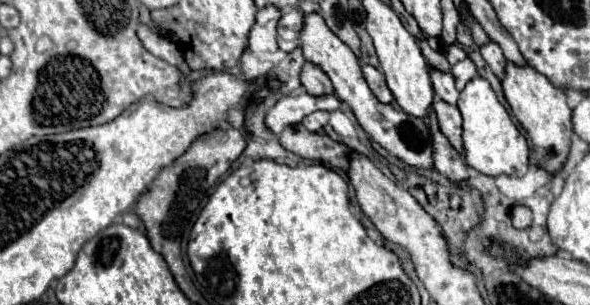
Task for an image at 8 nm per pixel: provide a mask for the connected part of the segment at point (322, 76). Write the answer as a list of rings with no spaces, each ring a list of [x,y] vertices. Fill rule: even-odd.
[[[305,64],[303,72],[301,72],[301,84],[305,86],[305,90],[311,96],[325,96],[325,94],[333,94],[333,84],[329,80],[329,76],[317,68],[315,64]]]

